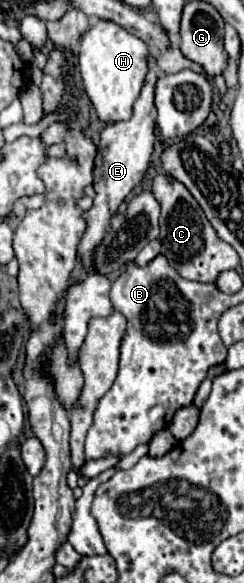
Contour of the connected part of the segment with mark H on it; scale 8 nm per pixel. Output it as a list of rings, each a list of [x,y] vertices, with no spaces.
[[[95,19],[95,23],[81,35],[77,53],[77,69],[83,79],[85,93],[95,105],[97,117],[105,123],[129,119],[149,71],[149,45],[109,19]]]

